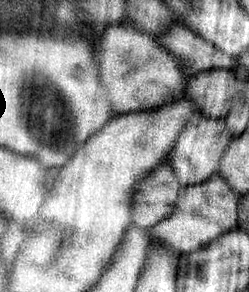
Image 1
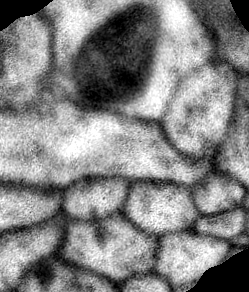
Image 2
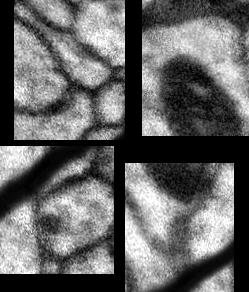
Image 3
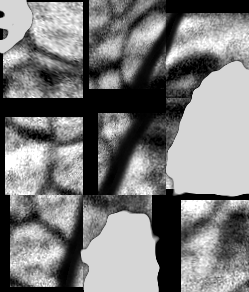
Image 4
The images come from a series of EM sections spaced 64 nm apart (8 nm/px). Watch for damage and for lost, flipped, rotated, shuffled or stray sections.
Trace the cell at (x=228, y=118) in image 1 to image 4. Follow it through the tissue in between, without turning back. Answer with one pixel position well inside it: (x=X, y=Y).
(x=27, y=93)

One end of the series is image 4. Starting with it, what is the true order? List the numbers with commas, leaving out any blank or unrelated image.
4, 3, 2, 1

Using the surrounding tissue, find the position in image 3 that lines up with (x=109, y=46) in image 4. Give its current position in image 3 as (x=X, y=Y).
(x=78, y=58)

